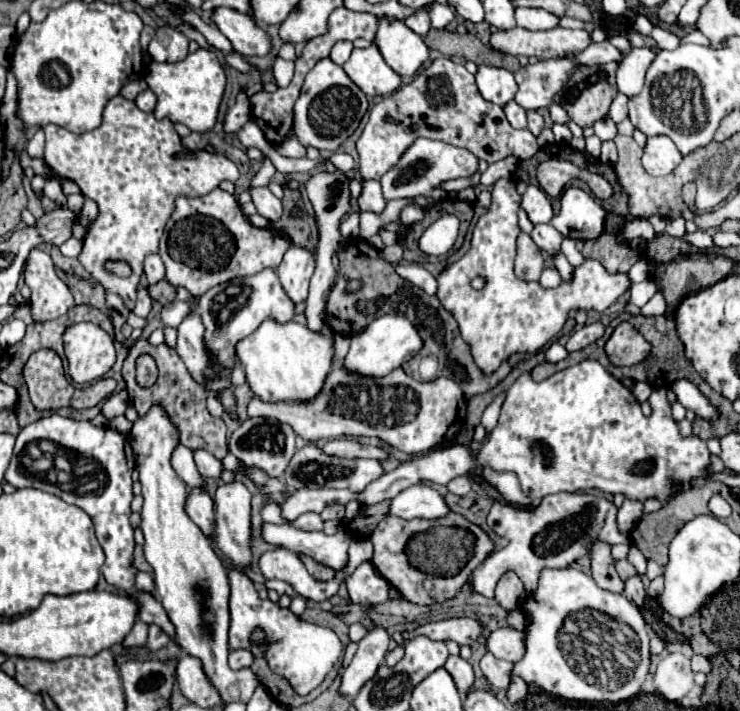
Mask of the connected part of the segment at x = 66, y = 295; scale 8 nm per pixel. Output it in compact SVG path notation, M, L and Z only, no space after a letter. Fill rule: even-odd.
M35 249L31 251L25 267L25 285L31 289L31 309L35 317L57 319L75 307L69 287L57 277L51 255Z

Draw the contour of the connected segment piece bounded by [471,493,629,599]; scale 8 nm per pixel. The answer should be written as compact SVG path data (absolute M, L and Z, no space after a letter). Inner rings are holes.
M555 493L547 495L539 507L521 509L507 503L495 503L487 515L487 525L493 533L507 537L509 545L501 551L489 555L471 575L473 589L485 597L493 597L495 585L505 571L513 571L523 581L527 593L535 589L539 573L543 567L561 569L581 557L589 555L595 541L605 541L609 545L629 543L627 535L621 535L615 523L617 507L613 501L595 493Z

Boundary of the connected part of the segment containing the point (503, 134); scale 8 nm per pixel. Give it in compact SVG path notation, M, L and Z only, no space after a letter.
M435 59L425 65L415 79L387 95L371 109L369 123L365 125L359 141L359 175L363 179L379 179L383 171L389 171L399 155L417 139L439 139L455 147L469 149L477 159L489 165L509 155L517 159L531 159L537 151L537 139L527 129L513 129L503 115L503 109L491 101L485 101L475 87L475 77L453 59Z

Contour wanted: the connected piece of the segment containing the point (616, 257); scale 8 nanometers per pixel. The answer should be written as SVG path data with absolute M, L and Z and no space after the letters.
M603 233L595 241L585 241L581 253L587 259L603 263L603 267L607 267L607 271L611 273L627 273L639 259L639 253L631 249L629 243L617 243L615 235L611 233Z

